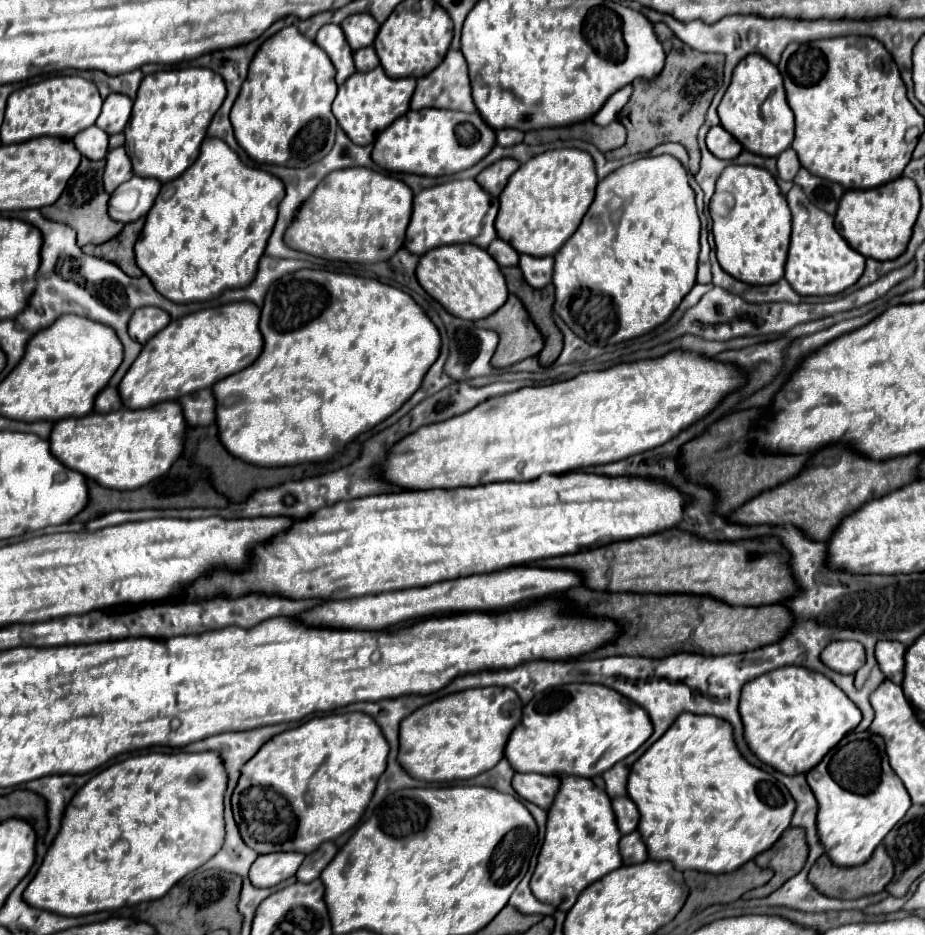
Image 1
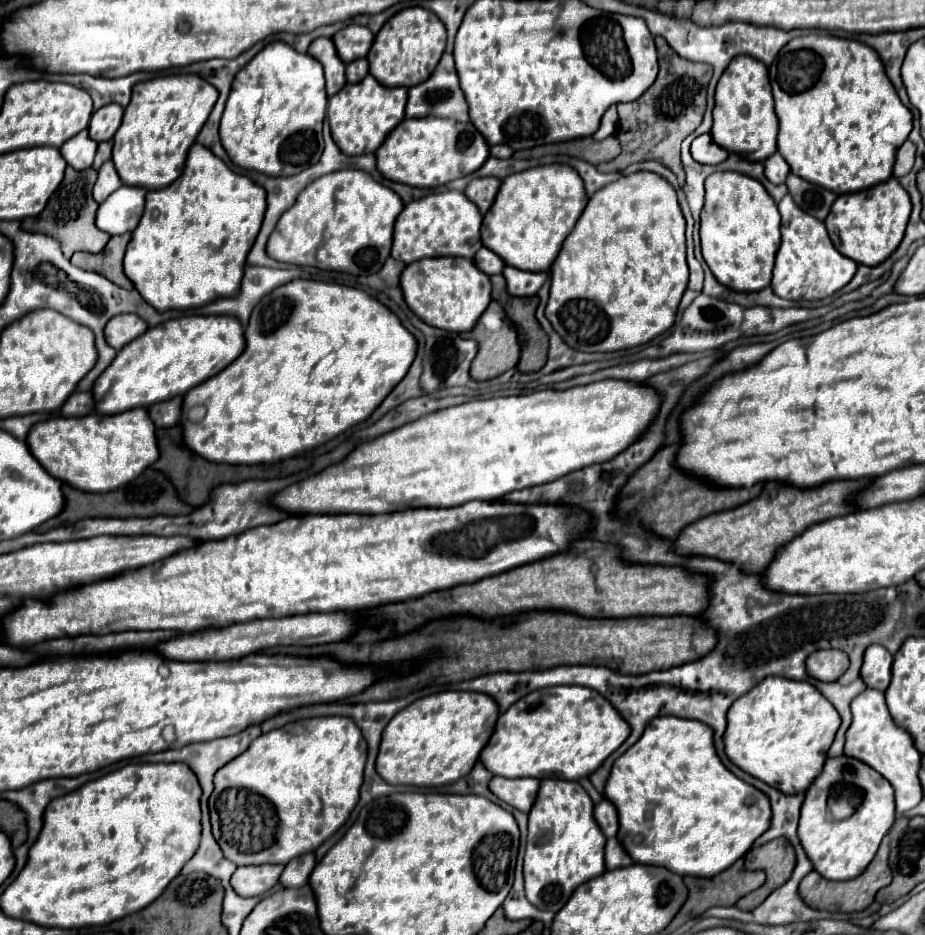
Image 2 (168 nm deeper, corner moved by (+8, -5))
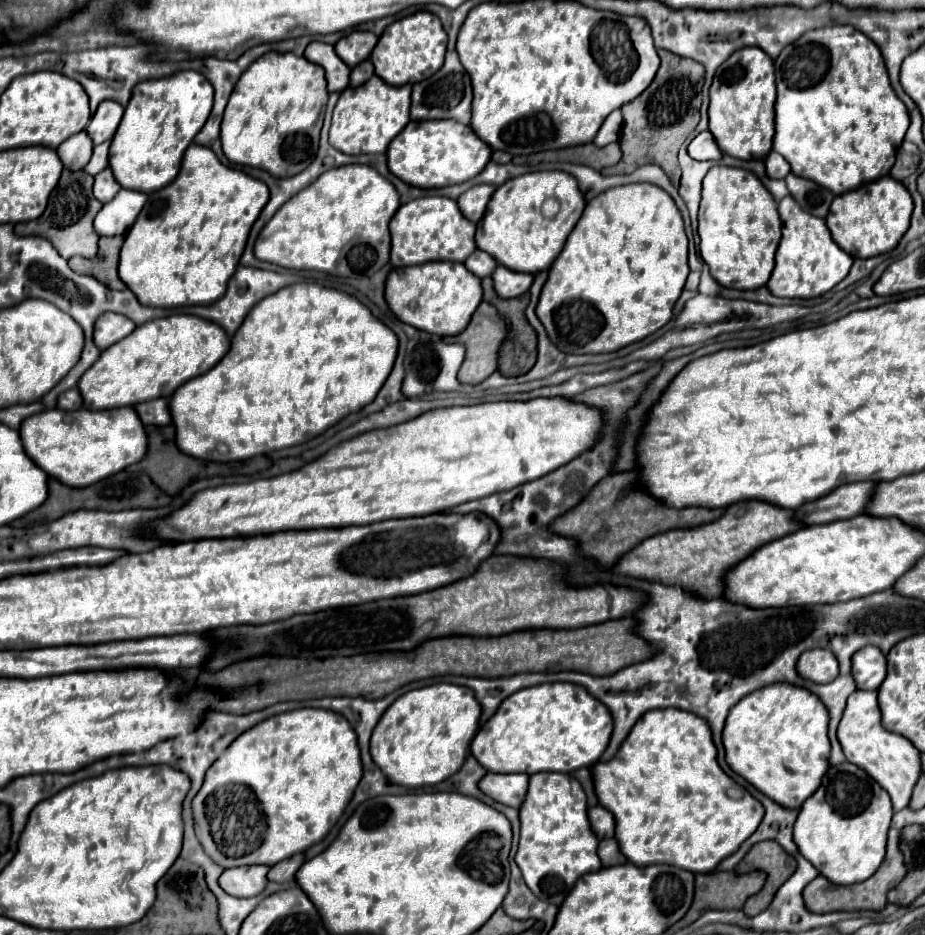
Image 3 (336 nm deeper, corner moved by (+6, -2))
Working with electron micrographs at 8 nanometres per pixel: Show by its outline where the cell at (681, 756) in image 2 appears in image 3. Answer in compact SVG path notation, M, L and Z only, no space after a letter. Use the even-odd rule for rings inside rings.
M678 708L646 712L622 742L612 762L592 766L592 776L600 804L616 814L616 840L620 842L620 850L638 866L670 864L688 872L714 872L724 858L732 856L756 832L764 818L764 806L718 766L710 724Z

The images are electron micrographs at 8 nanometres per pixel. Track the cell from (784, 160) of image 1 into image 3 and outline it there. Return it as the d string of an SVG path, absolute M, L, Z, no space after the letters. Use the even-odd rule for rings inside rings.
M772 150L766 156L766 172L770 178L786 178L790 174L790 164L778 152Z

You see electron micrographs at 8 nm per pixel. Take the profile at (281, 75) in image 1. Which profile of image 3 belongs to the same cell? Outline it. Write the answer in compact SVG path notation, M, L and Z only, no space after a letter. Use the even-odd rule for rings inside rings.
M292 52L260 56L236 82L222 120L222 148L230 162L288 178L304 170L318 152L328 88L324 68Z

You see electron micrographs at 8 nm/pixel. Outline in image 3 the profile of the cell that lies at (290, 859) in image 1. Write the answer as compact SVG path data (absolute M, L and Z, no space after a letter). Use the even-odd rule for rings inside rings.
M238 866L238 868L228 868L220 876L220 886L240 898L250 898L258 896L266 884L268 884L268 872L270 866Z

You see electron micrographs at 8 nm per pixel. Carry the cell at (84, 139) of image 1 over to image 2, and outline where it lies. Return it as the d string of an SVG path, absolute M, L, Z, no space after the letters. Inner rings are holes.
M84 129L82 133L78 133L78 137L72 137L70 141L66 141L66 145L60 147L60 153L70 167L82 171L82 169L88 169L94 161L96 141L90 139L88 131Z

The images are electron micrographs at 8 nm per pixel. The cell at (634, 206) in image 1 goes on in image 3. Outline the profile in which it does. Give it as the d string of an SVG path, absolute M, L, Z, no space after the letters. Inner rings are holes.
M626 184L626 186L616 186L610 188L602 194L598 194L596 198L592 198L586 204L586 210L580 218L580 222L576 224L576 228L572 230L572 234L566 240L564 250L560 252L560 256L554 260L550 272L548 272L548 282L542 288L540 294L540 302L536 308L536 314L540 318L540 322L544 324L548 336L552 338L552 342L556 342L556 346L560 346L560 350L568 352L568 354L602 354L602 352L614 352L618 348L624 348L632 342L640 342L646 336L654 334L656 330L660 330L662 326L666 326L672 320L672 308L676 304L676 300L680 298L686 278L688 278L688 238L684 232L684 224L682 224L682 216L680 210L676 208L674 200L656 184Z

